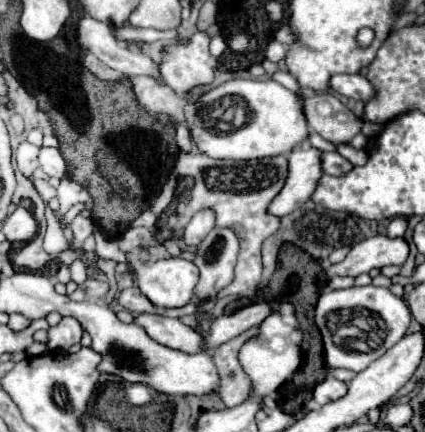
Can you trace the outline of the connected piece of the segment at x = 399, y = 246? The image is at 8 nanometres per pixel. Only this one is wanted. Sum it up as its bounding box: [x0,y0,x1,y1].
[325,235,409,277]

